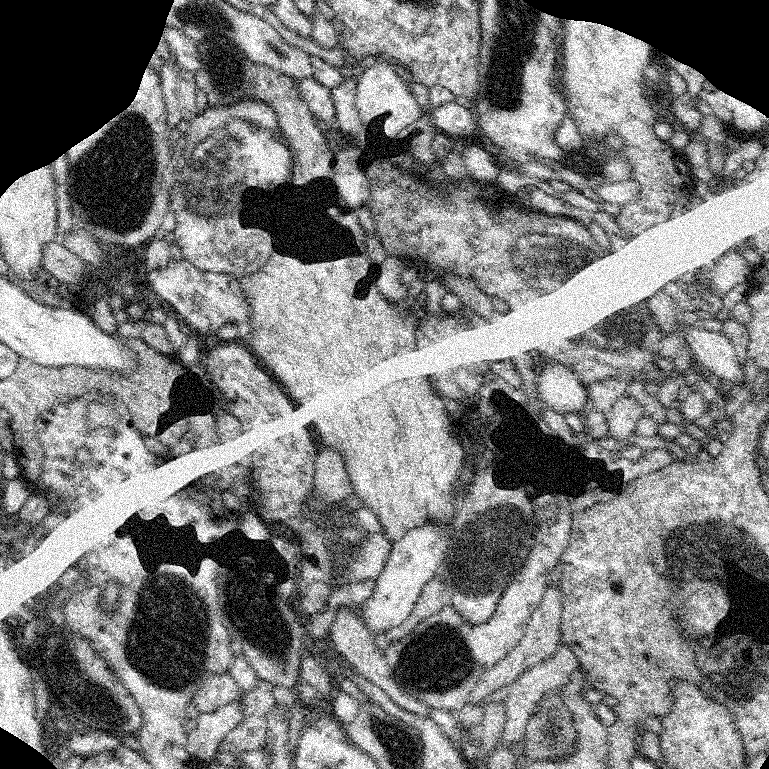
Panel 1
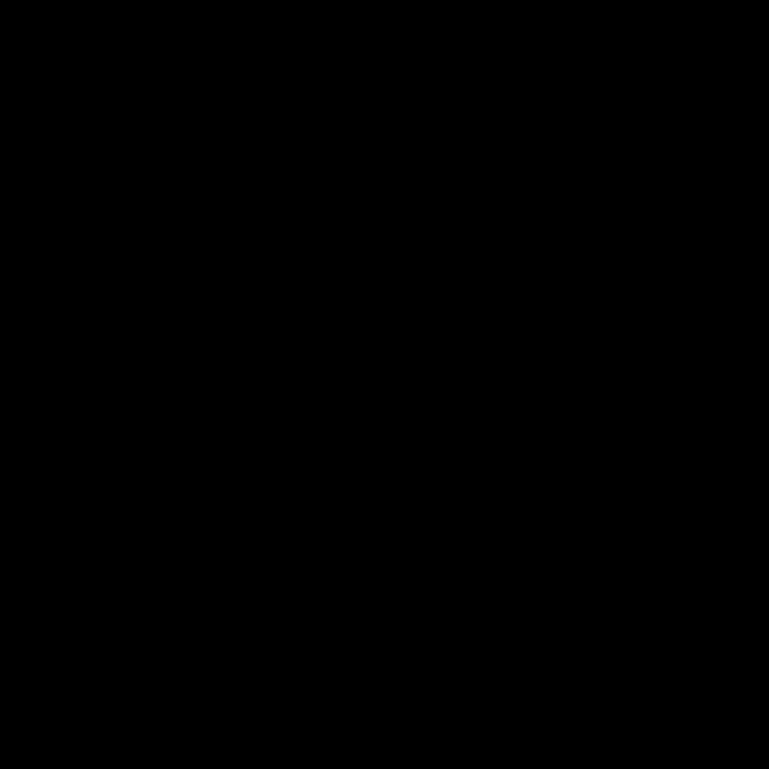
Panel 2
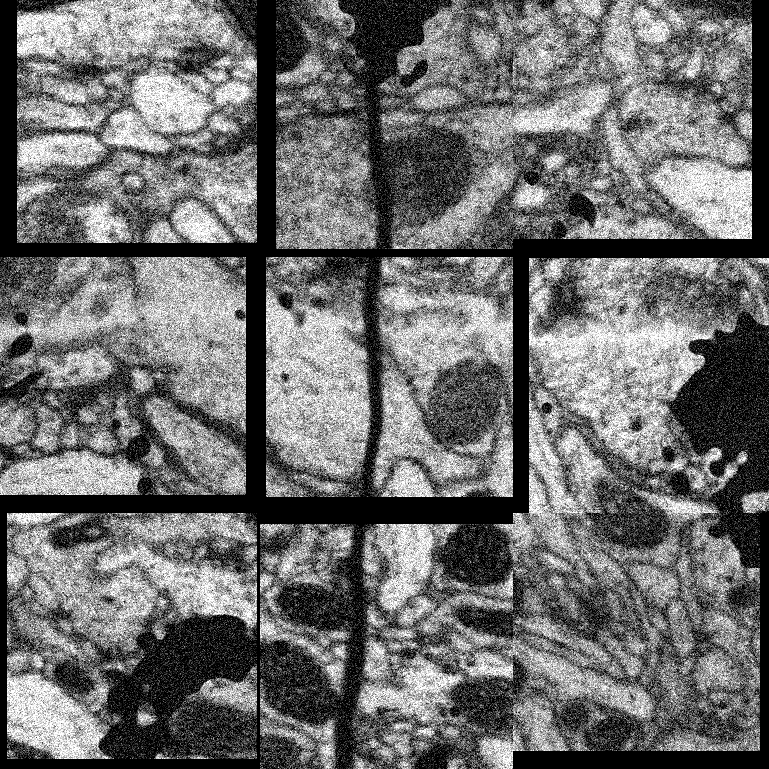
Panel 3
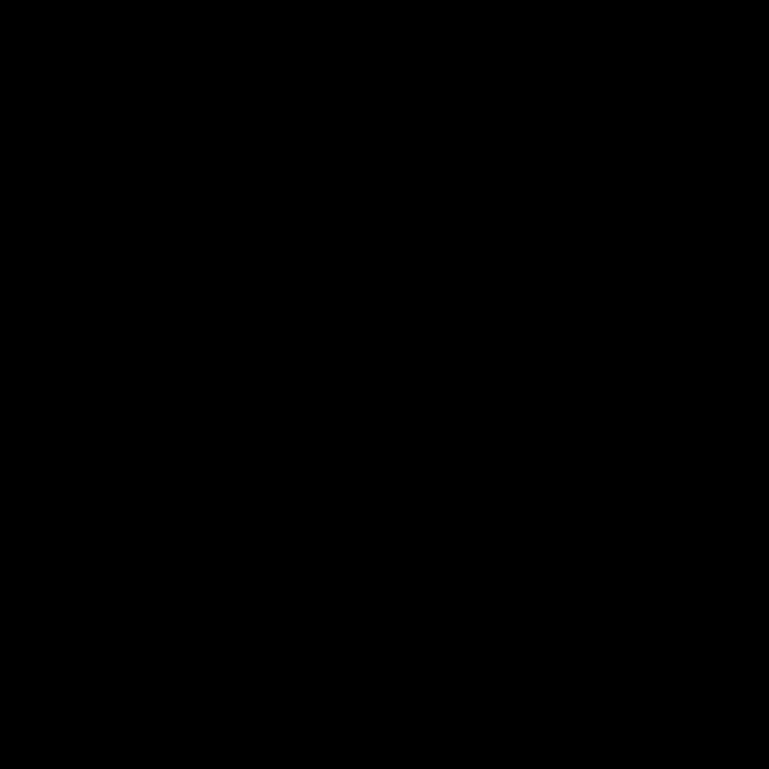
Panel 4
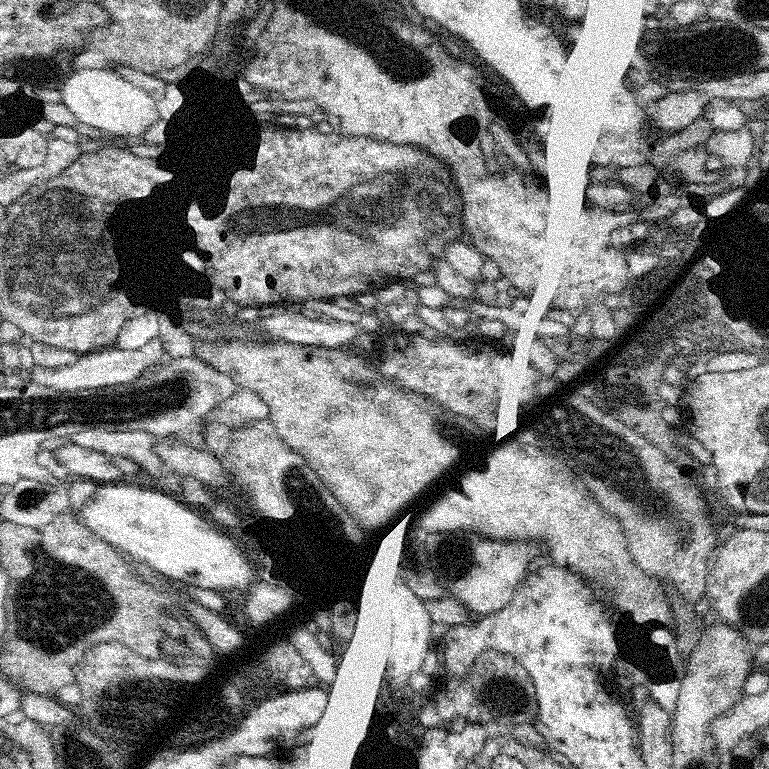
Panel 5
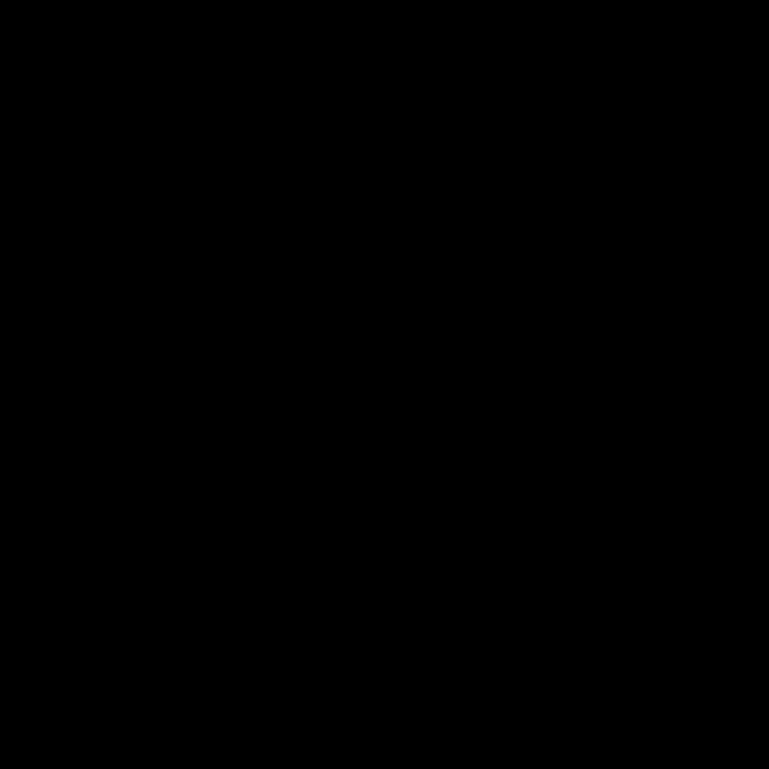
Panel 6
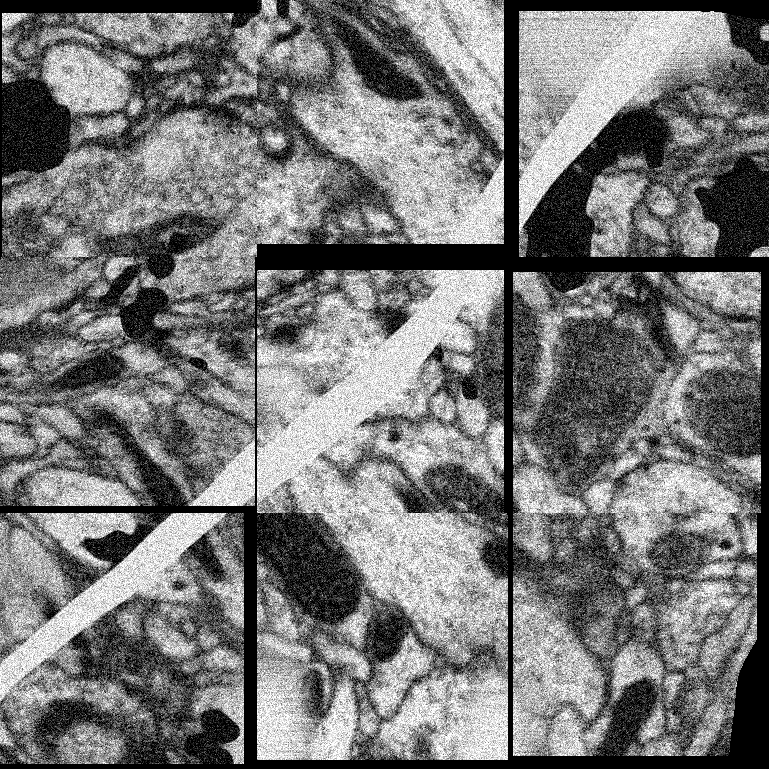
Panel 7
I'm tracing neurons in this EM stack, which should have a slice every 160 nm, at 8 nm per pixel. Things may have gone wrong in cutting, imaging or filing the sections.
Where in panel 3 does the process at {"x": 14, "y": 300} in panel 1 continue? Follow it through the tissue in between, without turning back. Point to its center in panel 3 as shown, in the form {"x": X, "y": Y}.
{"x": 77, "y": 477}

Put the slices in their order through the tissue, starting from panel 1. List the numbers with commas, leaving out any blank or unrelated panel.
1, 3, 5, 7

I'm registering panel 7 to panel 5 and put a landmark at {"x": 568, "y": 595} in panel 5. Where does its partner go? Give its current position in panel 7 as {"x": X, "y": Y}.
{"x": 480, "y": 656}

